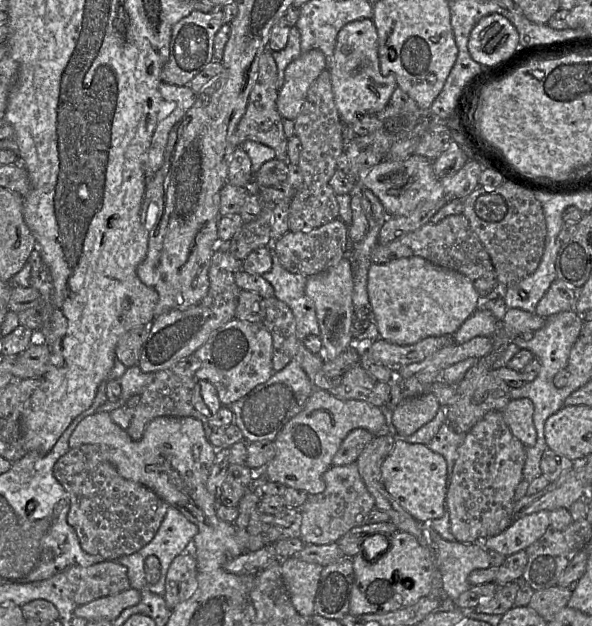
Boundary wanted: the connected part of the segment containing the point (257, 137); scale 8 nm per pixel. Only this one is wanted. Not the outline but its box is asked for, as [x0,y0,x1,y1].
[234,49,287,162]

